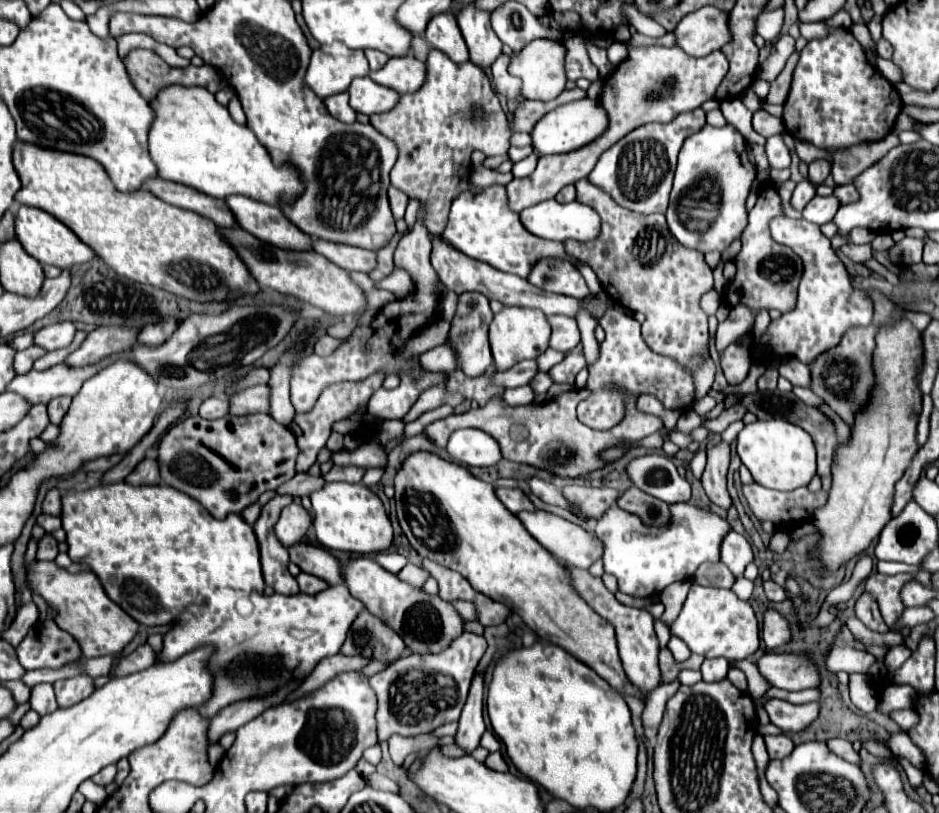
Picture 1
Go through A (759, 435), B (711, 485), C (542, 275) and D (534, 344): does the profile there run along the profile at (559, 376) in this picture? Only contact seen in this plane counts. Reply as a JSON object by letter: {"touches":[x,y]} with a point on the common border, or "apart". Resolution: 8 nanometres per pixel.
{"A":"apart","B":"apart","C":"apart","D":"apart"}

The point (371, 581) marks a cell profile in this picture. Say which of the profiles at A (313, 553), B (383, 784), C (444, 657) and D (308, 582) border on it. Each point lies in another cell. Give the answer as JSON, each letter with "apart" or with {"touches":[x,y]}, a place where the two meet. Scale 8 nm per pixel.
{"A":{"touches":[343,574]},"B":"apart","C":{"touches":[444,649]},"D":"apart"}

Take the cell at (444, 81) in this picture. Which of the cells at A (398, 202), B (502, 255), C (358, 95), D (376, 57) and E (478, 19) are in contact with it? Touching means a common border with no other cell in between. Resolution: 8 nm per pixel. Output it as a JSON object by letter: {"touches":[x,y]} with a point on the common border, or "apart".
{"A":{"touches":[401,190]},"B":{"touches":[450,206]},"C":{"touches":[389,110]},"D":"apart","E":{"touches":[475,63]}}

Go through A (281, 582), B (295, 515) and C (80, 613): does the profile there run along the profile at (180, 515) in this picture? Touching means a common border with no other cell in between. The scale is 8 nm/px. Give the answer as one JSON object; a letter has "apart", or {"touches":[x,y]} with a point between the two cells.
{"A":{"touches":[258,555]},"B":"apart","C":{"touches":[112,599]}}

